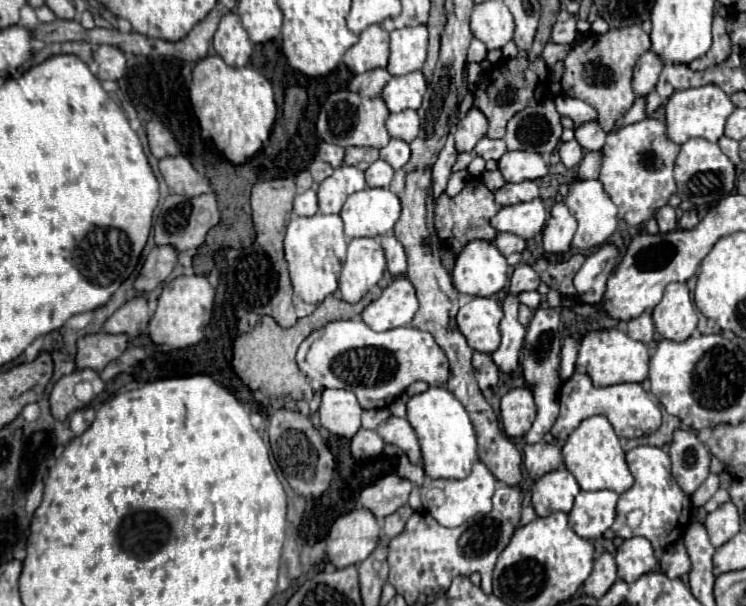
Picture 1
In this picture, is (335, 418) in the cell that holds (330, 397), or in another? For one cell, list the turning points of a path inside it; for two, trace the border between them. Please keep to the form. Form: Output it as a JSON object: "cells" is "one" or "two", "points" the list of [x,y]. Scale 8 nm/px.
{"cells":"one","points":[[329,408]]}

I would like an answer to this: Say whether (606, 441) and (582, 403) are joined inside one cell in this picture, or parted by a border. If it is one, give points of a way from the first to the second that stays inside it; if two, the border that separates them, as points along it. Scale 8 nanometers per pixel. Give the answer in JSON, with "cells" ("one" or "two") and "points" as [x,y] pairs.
{"cells":"two","points":[[560,443],[565,442],[572,434],[572,431],[584,419],[596,415],[606,417],[612,424],[618,437]]}

